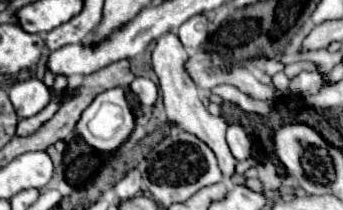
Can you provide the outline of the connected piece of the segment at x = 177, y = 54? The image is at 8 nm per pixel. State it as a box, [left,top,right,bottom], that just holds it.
[152,34,236,178]

